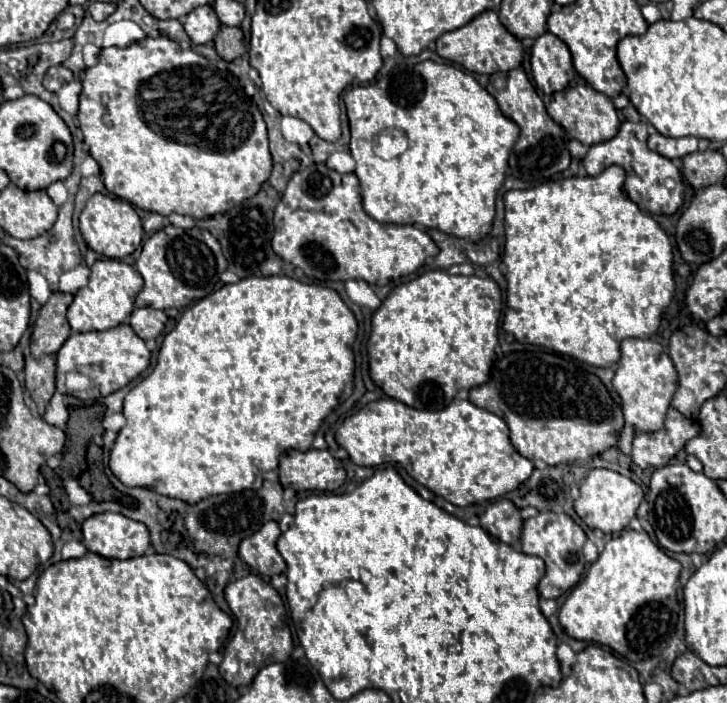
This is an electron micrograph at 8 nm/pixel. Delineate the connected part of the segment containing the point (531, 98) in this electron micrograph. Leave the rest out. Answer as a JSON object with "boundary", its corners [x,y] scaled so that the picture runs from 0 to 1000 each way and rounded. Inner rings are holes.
{"boundary":[[[703,98],[703,101],[684,101],[673,110],[673,121],[670,129],[681,138],[689,161],[695,166],[700,166],[703,172],[708,172],[717,183],[717,192],[711,198],[711,203],[706,206],[706,220],[714,229],[700,229],[700,240],[703,249],[730,260],[730,263],[741,263],[755,257],[758,252],[763,252],[766,246],[774,246],[783,232],[785,232],[785,220],[780,212],[780,189],[772,178],[766,178],[755,161],[750,158],[750,149],[744,144],[744,138],[736,132],[730,115],[725,112],[719,98]]]}

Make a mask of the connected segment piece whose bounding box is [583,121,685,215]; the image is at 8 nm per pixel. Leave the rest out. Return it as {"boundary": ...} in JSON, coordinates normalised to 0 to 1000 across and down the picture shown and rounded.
{"boundary":[[[860,172],[860,175],[854,175],[854,183],[843,198],[810,209],[807,220],[802,223],[802,235],[805,235],[807,249],[821,249],[840,235],[857,238],[862,277],[887,303],[912,303],[912,297],[917,292],[917,306],[923,306],[939,289],[942,263],[937,257],[937,246],[934,246],[931,235],[926,235],[926,229],[920,229],[917,223],[912,223],[890,209],[890,192],[893,192],[893,181],[887,172],[879,172],[879,175]]]}

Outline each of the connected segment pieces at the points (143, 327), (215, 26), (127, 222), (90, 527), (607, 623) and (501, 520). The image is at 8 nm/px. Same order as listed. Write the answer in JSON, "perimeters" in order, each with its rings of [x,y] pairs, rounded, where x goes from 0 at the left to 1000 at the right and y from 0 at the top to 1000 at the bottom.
{"perimeters":[[[[197,437],[180,445],[177,462],[194,482],[202,485],[202,482],[213,482],[216,477],[221,477],[227,457],[230,457],[230,448],[224,442],[210,440],[210,437]]],[[[279,7],[279,10],[268,10],[254,24],[252,38],[265,61],[287,61],[304,41],[304,33],[298,27],[298,18],[287,7]]],[[[131,275],[120,286],[120,292],[117,292],[117,297],[114,297],[111,309],[109,309],[109,326],[111,326],[114,340],[120,343],[120,349],[128,357],[133,357],[133,360],[139,360],[144,366],[153,366],[153,368],[169,368],[172,363],[180,363],[191,351],[191,346],[197,340],[194,312],[186,303],[186,297],[177,289],[144,280],[139,275]]],[[[164,730],[125,733],[111,744],[114,775],[147,795],[180,795],[205,778],[205,755],[197,744]]],[[[862,752],[845,760],[824,795],[810,807],[807,818],[791,832],[791,838],[785,838],[780,855],[772,861],[769,886],[788,909],[832,917],[865,943],[884,940],[887,935],[895,935],[909,915],[920,912],[928,898],[928,872],[923,869],[923,858],[928,855],[934,812],[937,801],[915,789],[887,755]]],[[[686,710],[675,716],[659,741],[662,750],[681,767],[697,775],[708,775],[714,770],[719,738],[714,733],[714,724],[700,710]]]]}

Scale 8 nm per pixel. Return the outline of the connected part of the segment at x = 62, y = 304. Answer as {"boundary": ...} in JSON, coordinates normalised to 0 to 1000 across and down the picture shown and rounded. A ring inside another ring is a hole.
{"boundary":[[[84,414],[70,417],[67,428],[56,437],[54,451],[45,462],[45,474],[43,474],[43,505],[45,508],[43,505],[34,506],[32,529],[34,532],[34,550],[40,556],[40,562],[45,565],[45,570],[51,573],[54,590],[62,585],[65,570],[76,559],[76,505],[78,505],[78,496],[95,479],[95,459],[92,459],[89,442],[92,442],[98,428],[100,428],[100,420],[95,420],[95,417],[84,417]]]}

